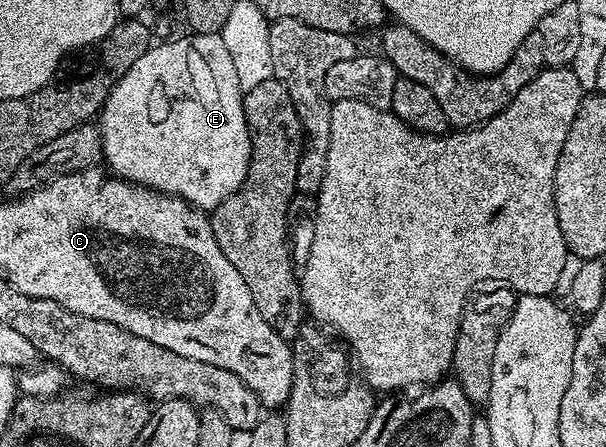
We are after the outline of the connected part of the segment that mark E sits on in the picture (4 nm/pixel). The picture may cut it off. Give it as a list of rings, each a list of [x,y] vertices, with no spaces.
[[[215,32],[187,35],[181,40],[168,40],[165,44],[149,47],[148,52],[142,54],[126,74],[119,76],[108,91],[104,107],[98,113],[104,137],[102,160],[121,180],[169,192],[195,208],[211,210],[242,186],[252,143],[244,117],[244,97],[238,86],[238,74],[234,74],[234,62],[230,62],[223,35]]]

